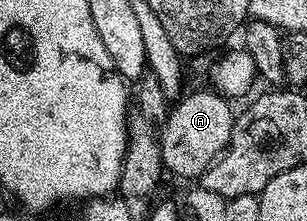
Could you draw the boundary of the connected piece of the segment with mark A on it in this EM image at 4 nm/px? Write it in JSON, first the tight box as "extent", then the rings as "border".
{"extent":[159,90,234,177],"border":[[[215,90],[192,92],[179,99],[169,111],[159,133],[164,167],[176,176],[203,177],[213,162],[228,149],[232,138],[234,111],[227,99]]]}

